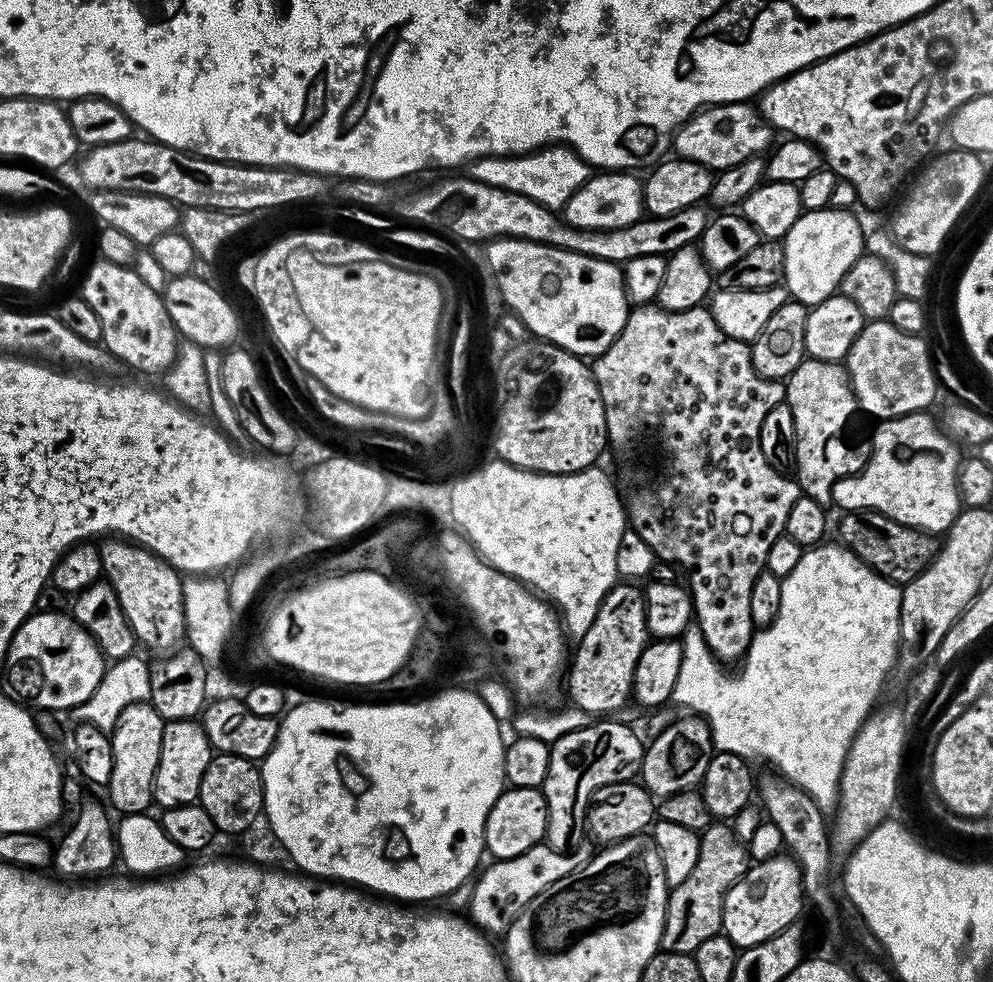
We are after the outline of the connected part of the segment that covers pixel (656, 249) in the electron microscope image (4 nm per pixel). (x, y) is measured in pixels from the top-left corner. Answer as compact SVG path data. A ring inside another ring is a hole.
M703 203L691 204L673 217L674 226L668 228L665 221L658 218L642 218L630 227L616 229L611 233L585 233L583 229L570 228L561 224L556 230L555 247L570 249L593 259L612 260L618 264L632 260L634 257L651 255L669 255L678 249L695 243L704 233L704 227L710 221L709 209Z

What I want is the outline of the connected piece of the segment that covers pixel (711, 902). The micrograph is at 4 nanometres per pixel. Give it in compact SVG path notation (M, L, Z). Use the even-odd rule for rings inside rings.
M731 835L720 836L717 840L707 841L706 848L716 855L716 865L713 866L708 858L701 859L699 864L694 866L694 870L690 870L690 878L686 878L686 882L675 885L668 894L668 909L664 915L664 929L662 930L662 938L660 946L663 951L673 952L679 956L692 956L698 950L698 946L702 946L702 942L706 942L706 938L717 935L722 928L722 914L724 913L724 894L728 891L730 885L739 880L744 875L750 864L750 856L746 851L743 843L737 842Z

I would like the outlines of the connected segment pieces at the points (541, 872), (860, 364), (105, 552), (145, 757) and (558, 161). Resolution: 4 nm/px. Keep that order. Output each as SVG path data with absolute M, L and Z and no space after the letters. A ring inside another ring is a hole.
M539 843L514 858L492 862L492 865L482 872L479 873L480 881L472 892L471 923L485 933L504 934L512 924L513 913L527 908L530 901L537 899L554 882L573 875L574 867L572 868L571 858L564 856L563 851L557 850L553 856L540 854Z
M887 319L874 320L861 327L846 357L847 379L861 411L869 412L877 421L898 418L899 414L894 410L884 410L894 394L896 372L906 372L910 376L934 375L934 363L928 357L927 346L920 339L919 335L893 328Z
M116 538L113 544L108 544L102 548L102 556L106 565L106 572L110 577L110 583L116 590L116 597L120 603L120 609L124 611L124 616L128 620L128 625L132 627L133 637L140 640L154 654L168 654L177 647L179 640L185 639L184 625L184 602L182 576L177 569L173 568L167 560L161 560L159 556L148 551L143 546L137 546L132 542L125 542Z
M139 702L126 706L117 718L116 726L110 733L112 745L112 772L114 786L120 794L111 801L111 807L117 808L120 814L147 813L151 804L154 804L154 781L158 764L158 750L162 750L162 734L166 721L161 716L154 716L154 708L148 702Z
M560 146L555 150L545 152L537 150L522 156L488 156L486 163L479 164L479 168L476 168L476 174L485 180L490 189L524 196L546 209L560 210L587 182L590 165L587 160L580 157L579 152L568 146ZM556 150L557 152L552 152Z

